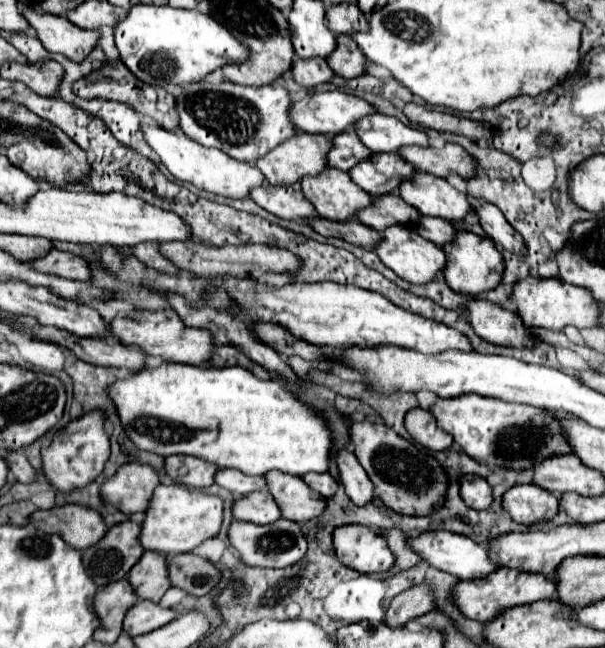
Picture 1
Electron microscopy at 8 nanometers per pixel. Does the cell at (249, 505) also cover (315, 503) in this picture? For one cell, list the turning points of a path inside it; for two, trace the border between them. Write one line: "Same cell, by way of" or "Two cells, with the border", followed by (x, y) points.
Two cells, with the border (266, 490), (268, 490), (268, 492), (271, 493), (271, 495), (275, 498), (276, 504), (279, 506), (281, 512), (281, 518)

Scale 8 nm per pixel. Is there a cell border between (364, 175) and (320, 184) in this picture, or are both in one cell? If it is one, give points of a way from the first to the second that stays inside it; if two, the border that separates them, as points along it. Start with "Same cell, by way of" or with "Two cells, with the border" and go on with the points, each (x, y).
Two cells, with the border (349, 172), (351, 179), (356, 184), (359, 184), (359, 187), (361, 187), (363, 191), (366, 191), (367, 193), (369, 193), (369, 195), (373, 196)

